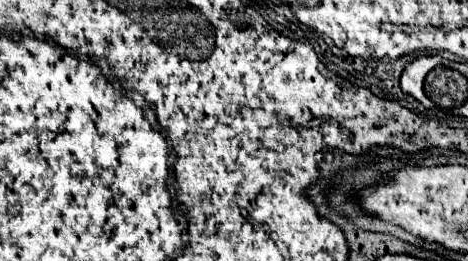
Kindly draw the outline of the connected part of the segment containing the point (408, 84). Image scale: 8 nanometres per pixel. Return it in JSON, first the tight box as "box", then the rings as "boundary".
{"box":[401,55,443,109],"boundary":[[[421,55],[413,63],[409,63],[405,67],[405,71],[401,73],[401,89],[405,93],[413,95],[417,101],[421,101],[429,109],[436,105],[425,95],[423,81],[425,81],[425,75],[437,65],[443,65],[443,57],[439,57],[439,55]]]}

